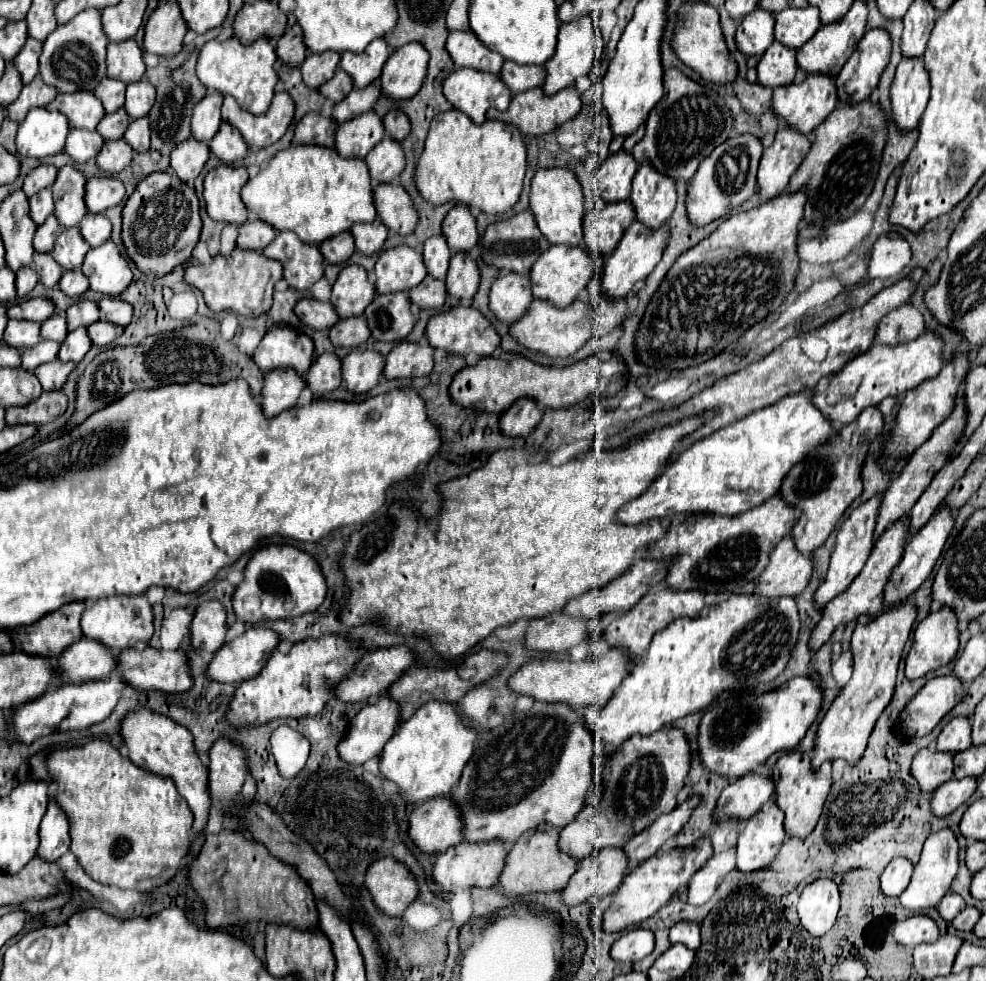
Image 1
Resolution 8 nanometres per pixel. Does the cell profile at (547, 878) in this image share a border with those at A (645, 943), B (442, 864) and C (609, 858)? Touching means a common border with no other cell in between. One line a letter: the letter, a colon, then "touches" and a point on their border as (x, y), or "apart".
A: apart
B: touches (502, 867)
C: touches (570, 877)

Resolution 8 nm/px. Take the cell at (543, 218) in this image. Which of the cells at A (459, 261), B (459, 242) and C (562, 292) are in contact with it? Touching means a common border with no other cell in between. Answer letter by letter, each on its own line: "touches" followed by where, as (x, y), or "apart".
A: apart
B: apart
C: touches (566, 245)

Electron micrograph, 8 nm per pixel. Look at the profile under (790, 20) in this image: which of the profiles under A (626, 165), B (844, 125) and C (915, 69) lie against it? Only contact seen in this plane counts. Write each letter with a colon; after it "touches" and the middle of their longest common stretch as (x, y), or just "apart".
A: apart
B: apart
C: apart

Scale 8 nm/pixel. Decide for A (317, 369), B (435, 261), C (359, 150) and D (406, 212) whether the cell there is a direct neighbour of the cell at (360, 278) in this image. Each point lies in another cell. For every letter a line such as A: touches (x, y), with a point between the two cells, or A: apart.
A: apart
B: apart
C: apart
D: apart

